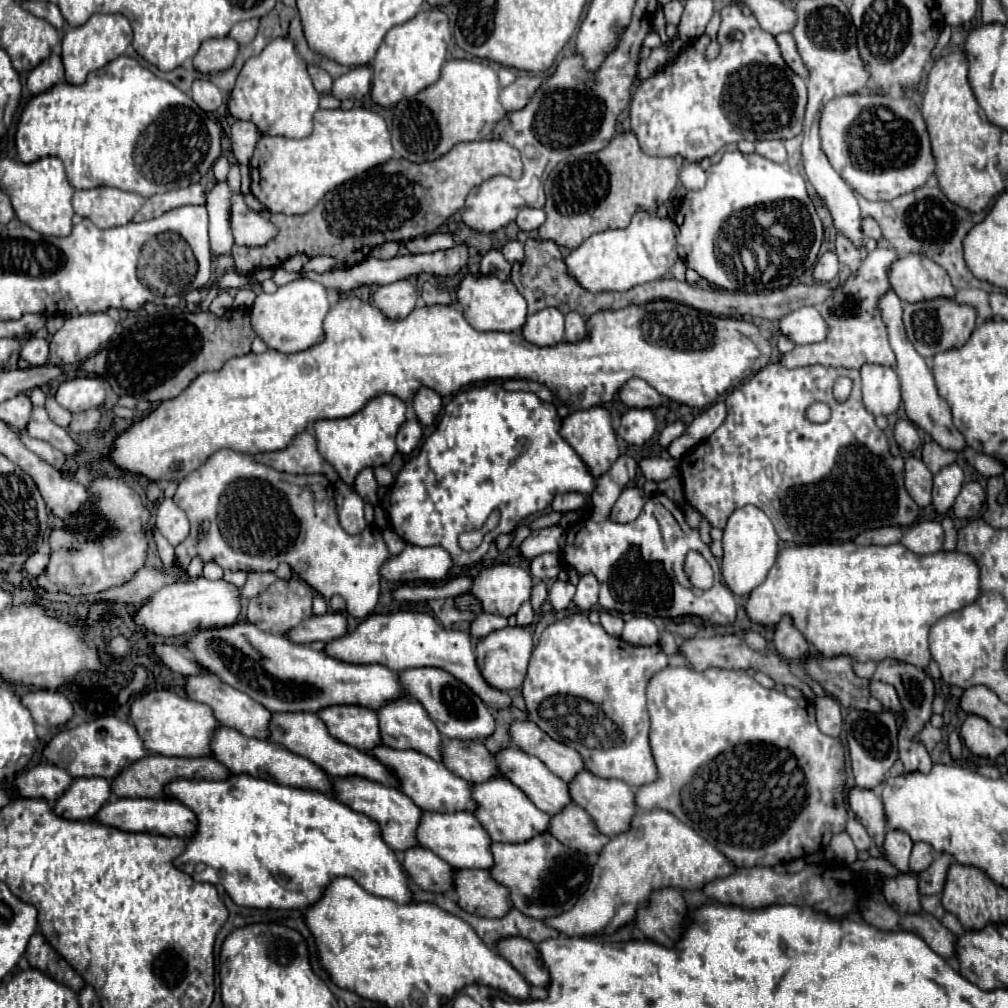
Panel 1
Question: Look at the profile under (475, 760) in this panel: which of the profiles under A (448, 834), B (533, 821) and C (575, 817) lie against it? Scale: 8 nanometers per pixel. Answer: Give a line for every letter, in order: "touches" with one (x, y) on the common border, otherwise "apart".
A: apart
B: touches (485, 780)
C: apart

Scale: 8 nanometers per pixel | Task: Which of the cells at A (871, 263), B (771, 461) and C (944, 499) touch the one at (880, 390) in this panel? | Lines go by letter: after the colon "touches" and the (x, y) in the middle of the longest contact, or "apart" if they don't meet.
A: touches (876, 364)
B: touches (862, 397)
C: apart

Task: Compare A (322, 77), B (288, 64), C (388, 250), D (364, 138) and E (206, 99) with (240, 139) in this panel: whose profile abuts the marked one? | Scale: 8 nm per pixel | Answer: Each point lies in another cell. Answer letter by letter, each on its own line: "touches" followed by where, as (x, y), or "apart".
A: apart
B: touches (249, 121)
C: apart
D: touches (254, 149)
E: apart

